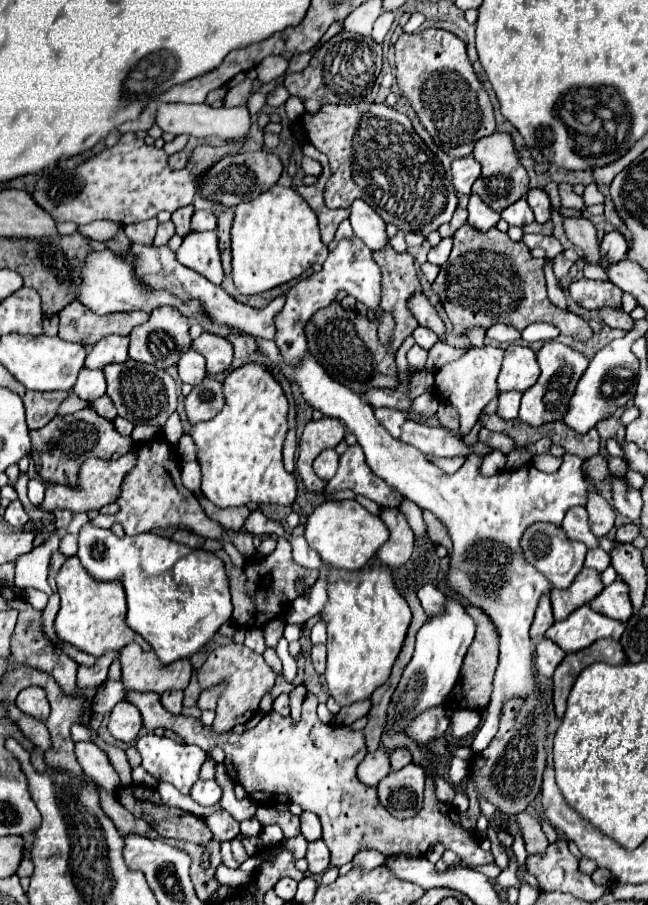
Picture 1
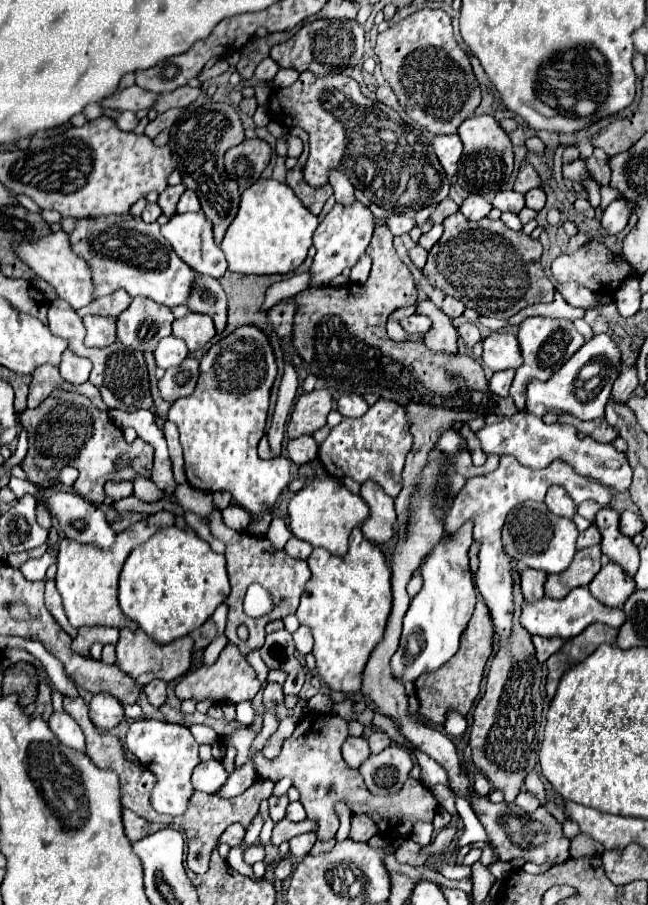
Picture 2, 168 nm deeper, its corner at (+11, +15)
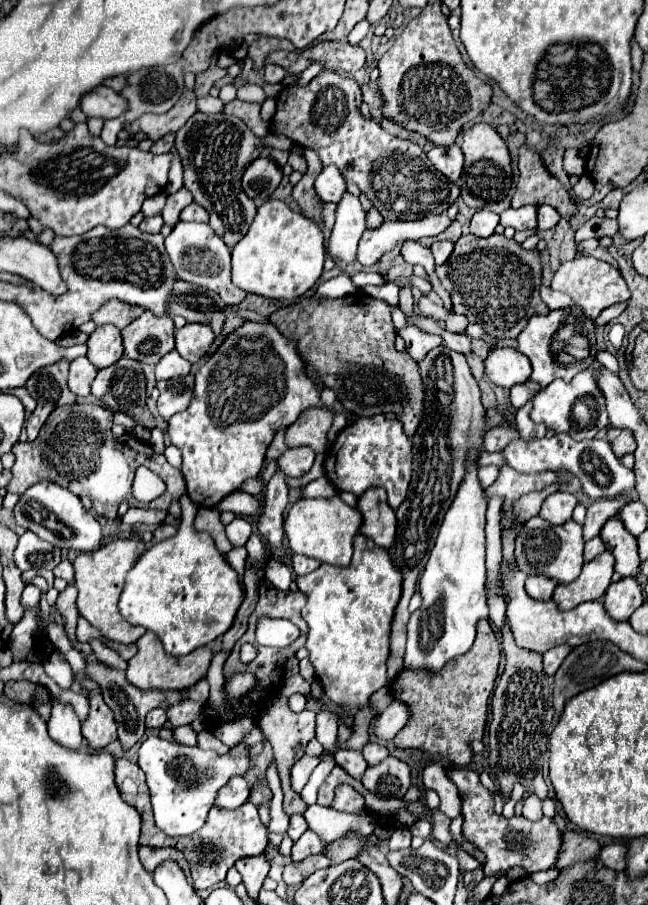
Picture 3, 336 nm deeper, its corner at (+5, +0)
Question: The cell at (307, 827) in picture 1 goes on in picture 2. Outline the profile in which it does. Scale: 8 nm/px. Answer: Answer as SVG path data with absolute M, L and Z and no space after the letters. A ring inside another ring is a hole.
M297 801L297 803L289 803L287 807L287 815L285 815L289 821L303 821L307 815L305 815L305 809L303 805Z

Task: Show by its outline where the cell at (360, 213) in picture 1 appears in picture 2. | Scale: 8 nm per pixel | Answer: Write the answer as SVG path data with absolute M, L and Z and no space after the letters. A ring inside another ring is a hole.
M329 169L329 185L333 187L333 195L339 203L349 205L355 201L355 195L353 195L355 189L351 181L345 177L345 173L341 173L339 169Z

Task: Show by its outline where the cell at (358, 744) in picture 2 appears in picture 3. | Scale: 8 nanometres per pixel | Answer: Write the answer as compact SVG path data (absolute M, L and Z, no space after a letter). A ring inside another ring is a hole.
M341 748L337 754L335 754L335 762L343 768L343 770L347 770L353 778L357 778L357 780L361 780L361 776L363 776L363 772L367 770L367 762L365 762L365 758L363 758L363 754L361 752L357 752L357 750L347 750L347 748Z

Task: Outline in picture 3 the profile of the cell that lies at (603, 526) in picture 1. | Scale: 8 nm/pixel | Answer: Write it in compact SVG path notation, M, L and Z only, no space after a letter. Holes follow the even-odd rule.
M617 498L617 500L599 500L599 502L593 502L589 508L587 508L587 520L583 524L583 540L591 540L595 536L599 536L603 524L615 516L619 504L627 504L629 500L627 498Z

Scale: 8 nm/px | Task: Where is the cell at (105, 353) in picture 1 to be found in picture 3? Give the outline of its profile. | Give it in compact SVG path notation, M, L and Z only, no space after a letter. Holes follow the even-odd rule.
M103 326L97 328L89 340L87 340L89 352L87 358L95 368L105 368L115 364L123 356L123 346L121 346L121 332L115 326Z

